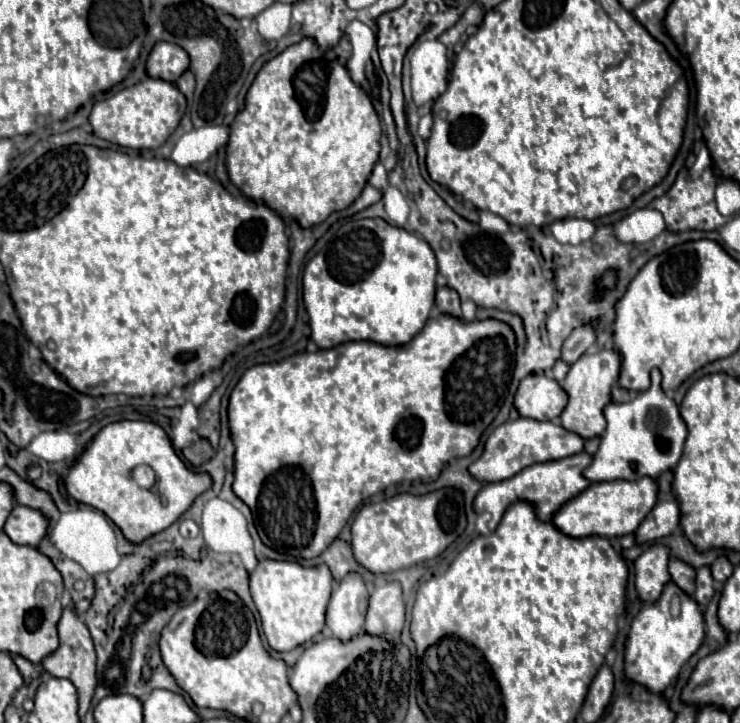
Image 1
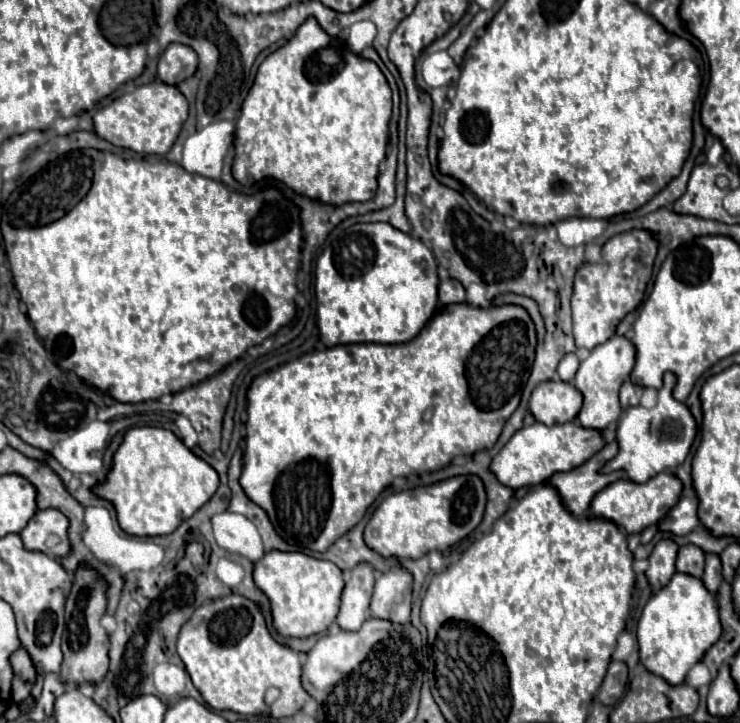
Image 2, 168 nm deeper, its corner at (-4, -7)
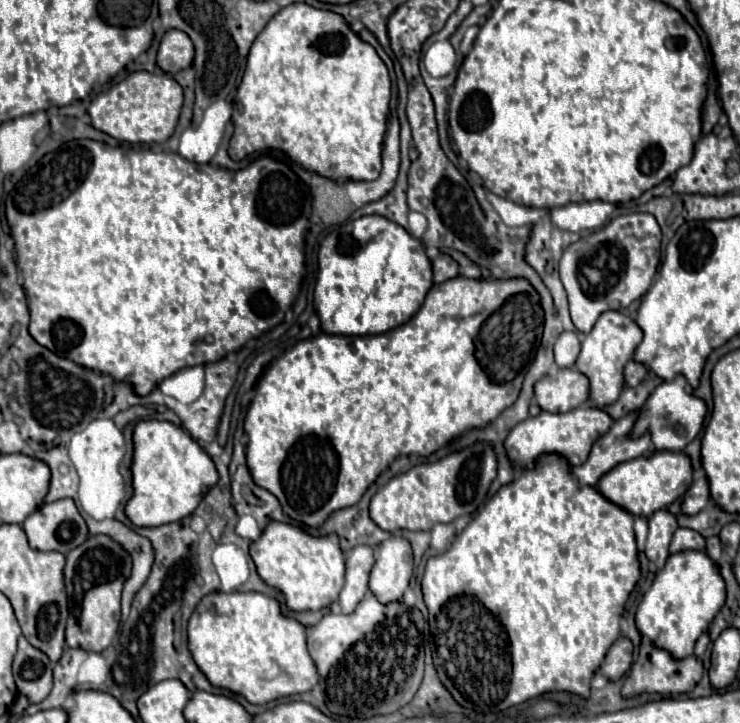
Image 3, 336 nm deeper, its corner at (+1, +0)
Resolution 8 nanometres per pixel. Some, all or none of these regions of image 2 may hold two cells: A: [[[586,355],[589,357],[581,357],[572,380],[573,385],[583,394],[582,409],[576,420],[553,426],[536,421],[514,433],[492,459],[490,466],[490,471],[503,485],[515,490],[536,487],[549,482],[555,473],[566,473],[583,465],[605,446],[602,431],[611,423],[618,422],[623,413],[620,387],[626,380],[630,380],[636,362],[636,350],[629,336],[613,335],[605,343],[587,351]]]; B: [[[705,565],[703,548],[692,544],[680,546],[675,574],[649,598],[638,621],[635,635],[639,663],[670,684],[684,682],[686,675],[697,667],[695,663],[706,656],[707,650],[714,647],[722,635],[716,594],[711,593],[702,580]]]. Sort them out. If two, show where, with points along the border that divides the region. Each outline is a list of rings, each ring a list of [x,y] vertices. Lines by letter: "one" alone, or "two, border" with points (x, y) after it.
A: two, border (575, 421), (583, 426), (597, 428), (601, 431)
B: two, border (676, 571), (679, 570), (701, 578)

